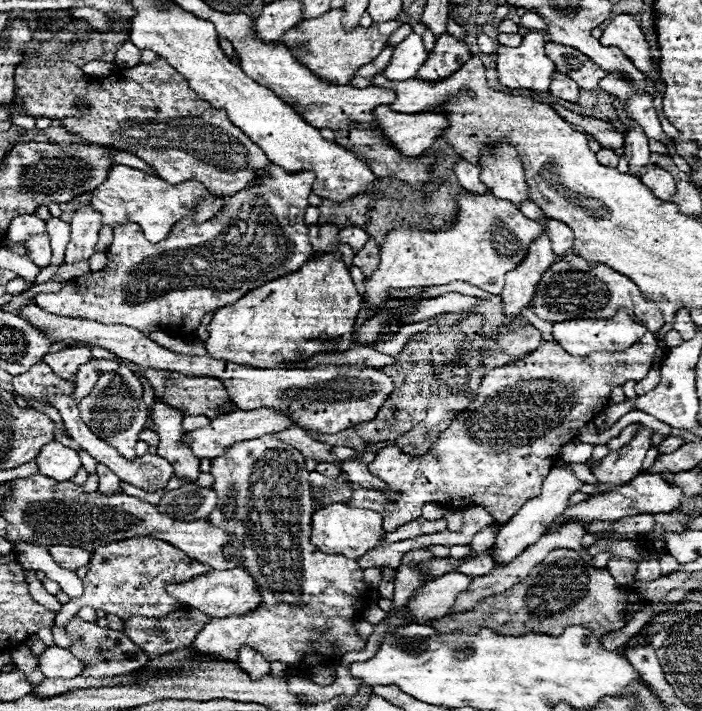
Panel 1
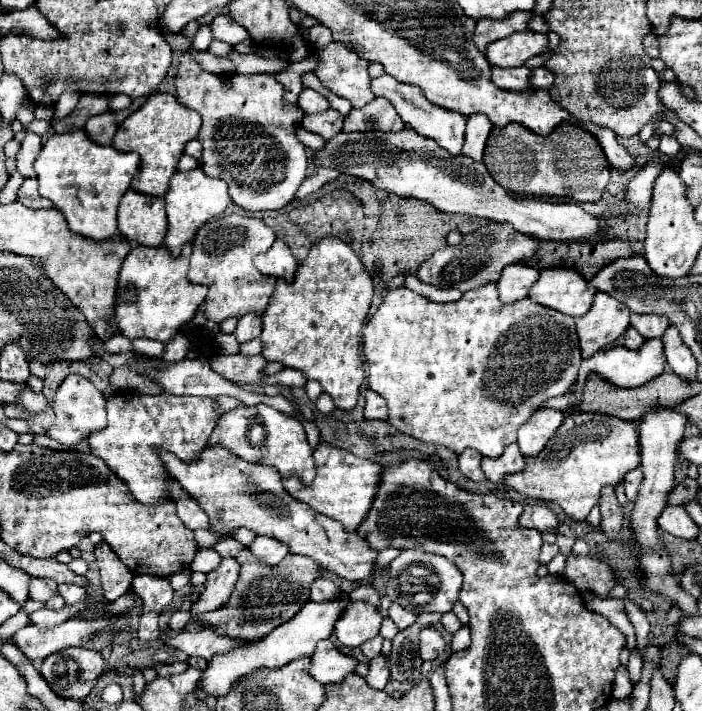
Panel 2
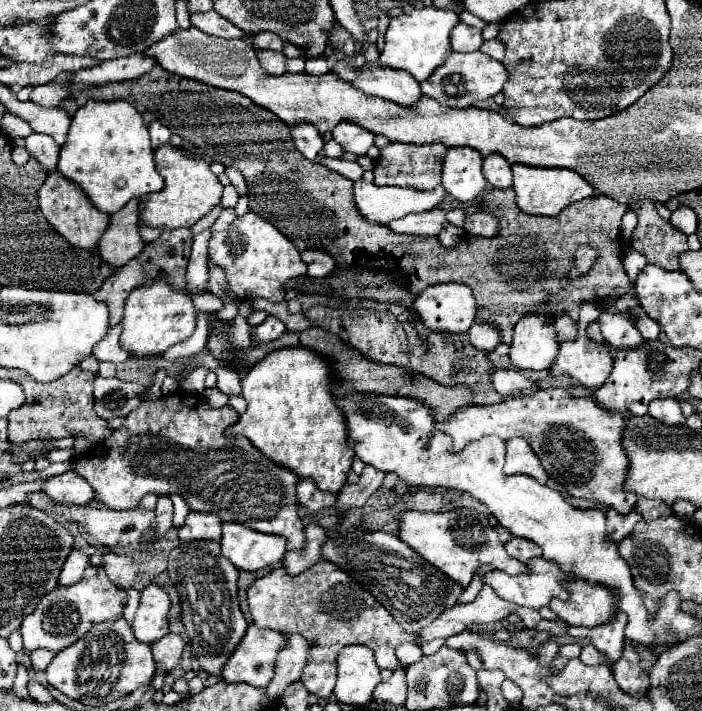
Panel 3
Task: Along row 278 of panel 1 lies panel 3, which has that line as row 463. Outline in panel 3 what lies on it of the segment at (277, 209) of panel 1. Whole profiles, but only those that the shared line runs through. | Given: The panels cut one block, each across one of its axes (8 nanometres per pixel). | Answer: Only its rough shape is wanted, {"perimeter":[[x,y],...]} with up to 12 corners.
{"perimeter":[[144,400],[72,462],[94,500],[180,494],[302,552],[298,476],[230,408]]}

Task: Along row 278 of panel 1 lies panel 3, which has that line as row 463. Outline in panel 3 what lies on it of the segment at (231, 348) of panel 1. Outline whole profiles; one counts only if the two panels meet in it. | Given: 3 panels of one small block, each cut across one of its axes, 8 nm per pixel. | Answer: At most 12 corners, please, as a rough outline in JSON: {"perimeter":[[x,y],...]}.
{"perimeter":[[322,356],[244,374],[230,432],[338,494],[352,468]]}

